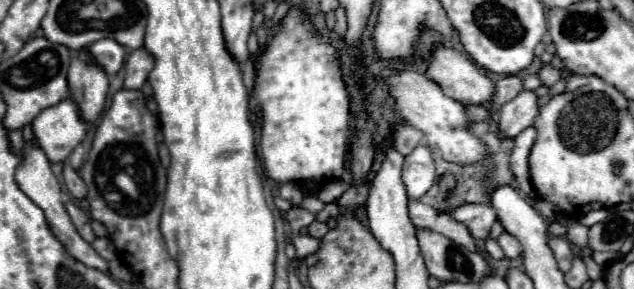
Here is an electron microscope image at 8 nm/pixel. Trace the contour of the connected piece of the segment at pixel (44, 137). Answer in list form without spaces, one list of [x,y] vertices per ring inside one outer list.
[[[62,100],[42,110],[32,122],[34,138],[46,152],[50,162],[62,162],[86,138],[86,120],[74,100]]]

